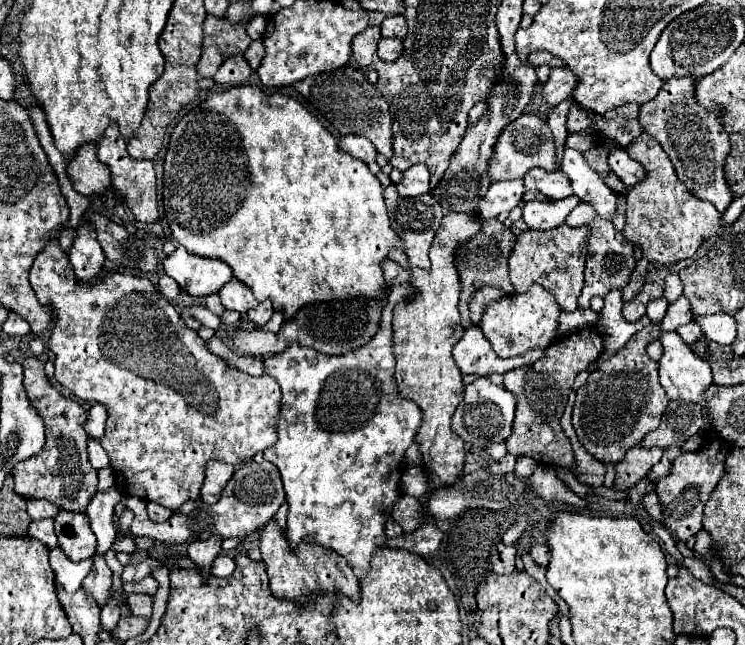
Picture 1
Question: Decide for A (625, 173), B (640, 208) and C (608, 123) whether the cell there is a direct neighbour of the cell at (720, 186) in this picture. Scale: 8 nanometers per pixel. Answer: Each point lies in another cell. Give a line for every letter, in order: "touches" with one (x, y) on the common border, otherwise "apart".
A: apart
B: touches (679, 176)
C: touches (638, 119)

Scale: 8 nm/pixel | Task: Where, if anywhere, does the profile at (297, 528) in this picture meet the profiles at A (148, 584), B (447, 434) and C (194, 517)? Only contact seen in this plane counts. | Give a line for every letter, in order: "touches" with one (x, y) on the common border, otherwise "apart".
A: apart
B: touches (391, 322)
C: touches (280, 476)

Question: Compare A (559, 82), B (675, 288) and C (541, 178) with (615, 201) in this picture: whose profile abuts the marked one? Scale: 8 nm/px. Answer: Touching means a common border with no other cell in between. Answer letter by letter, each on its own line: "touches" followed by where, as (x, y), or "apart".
A: apart
B: apart
C: touches (568, 180)

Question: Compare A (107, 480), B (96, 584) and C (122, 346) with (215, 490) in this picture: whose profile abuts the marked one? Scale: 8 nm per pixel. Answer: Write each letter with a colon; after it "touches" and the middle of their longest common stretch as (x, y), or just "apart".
A: apart
B: apart
C: touches (204, 472)

